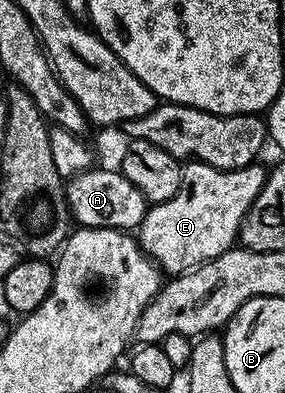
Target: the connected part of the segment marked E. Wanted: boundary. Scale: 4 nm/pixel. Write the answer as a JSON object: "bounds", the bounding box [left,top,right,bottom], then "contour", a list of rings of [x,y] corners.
{"bounds":[137,161,268,275],"contour":[[[200,161],[186,162],[177,195],[160,205],[151,205],[138,227],[137,240],[144,253],[164,274],[178,275],[229,251],[236,244],[245,215],[267,174],[268,170],[259,163],[243,169],[218,169]]]}

